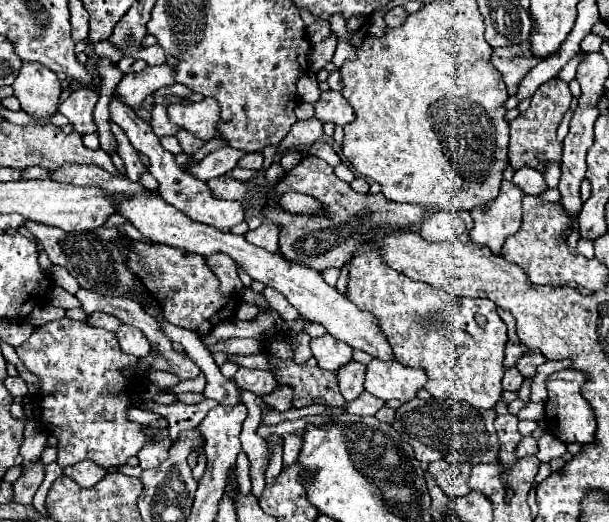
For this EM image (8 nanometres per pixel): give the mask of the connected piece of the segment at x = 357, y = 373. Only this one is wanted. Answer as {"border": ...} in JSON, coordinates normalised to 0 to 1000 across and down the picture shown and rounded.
{"border":[[[578,692],[575,699],[562,699],[562,707],[552,715],[555,722],[555,741],[558,741],[558,753],[565,757],[568,768],[578,768],[585,764],[598,741],[598,699],[588,695],[588,692]]]}

